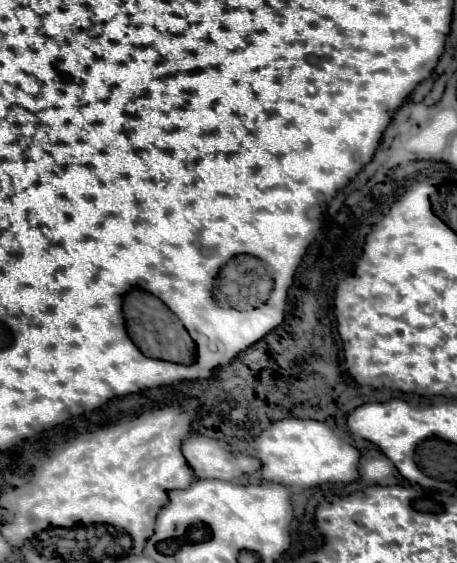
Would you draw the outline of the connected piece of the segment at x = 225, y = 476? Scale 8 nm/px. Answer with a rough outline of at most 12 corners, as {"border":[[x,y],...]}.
{"border":[[193,433],[181,453],[197,479],[237,481],[261,467]]}

